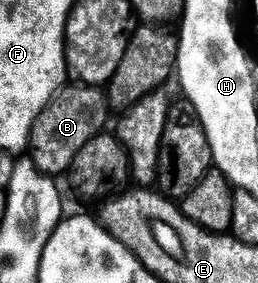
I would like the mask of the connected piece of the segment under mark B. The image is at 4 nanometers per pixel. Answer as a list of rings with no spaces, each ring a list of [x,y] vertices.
[[[70,87],[54,96],[53,101],[33,123],[33,132],[29,136],[28,151],[34,166],[48,177],[57,178],[60,172],[65,174],[72,169],[79,150],[83,150],[87,142],[97,140],[104,133],[101,131],[109,120],[109,112],[111,113],[111,105],[102,89],[100,92],[97,88],[73,87],[77,88]]]

